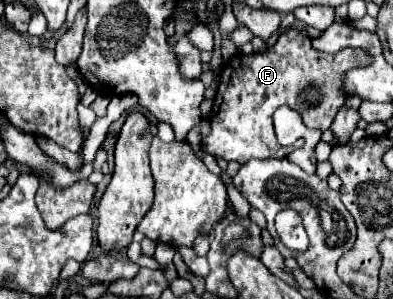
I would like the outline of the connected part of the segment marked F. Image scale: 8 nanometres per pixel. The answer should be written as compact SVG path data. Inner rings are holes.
M289 28L285 34L279 36L277 44L267 48L265 52L259 54L235 54L221 70L219 76L219 90L215 96L215 110L211 112L211 130L209 134L201 140L201 148L211 154L211 156L221 156L227 162L239 162L245 164L251 158L285 158L285 148L279 146L275 132L273 132L273 112L287 104L289 108L297 110L303 118L303 124L307 128L317 128L317 130L329 130L337 110L345 104L345 94L343 94L343 76L351 68L359 68L369 64L371 56L361 50L345 48L337 54L323 54L317 52L311 46L311 40L297 30ZM303 98L319 98L317 104L307 104Z

